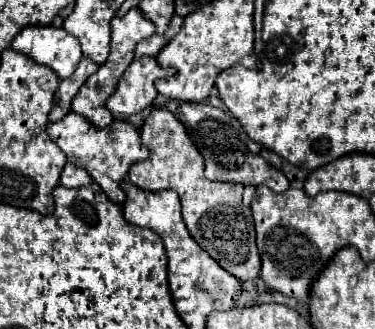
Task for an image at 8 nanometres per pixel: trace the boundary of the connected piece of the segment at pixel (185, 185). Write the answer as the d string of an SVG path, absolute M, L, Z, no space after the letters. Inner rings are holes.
M154 110L146 118L140 130L140 140L150 150L150 156L130 168L128 180L148 192L178 192L182 202L182 218L200 248L206 250L224 270L234 274L238 280L246 282L256 278L260 272L260 254L256 248L256 232L250 208L242 204L244 186L208 180L204 176L202 154L192 144L184 124L168 110Z

